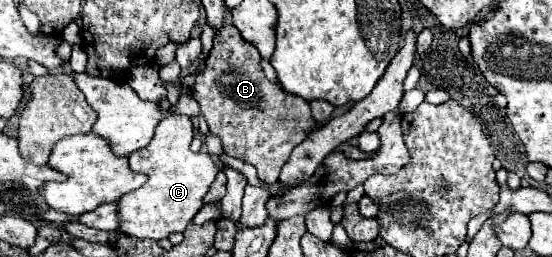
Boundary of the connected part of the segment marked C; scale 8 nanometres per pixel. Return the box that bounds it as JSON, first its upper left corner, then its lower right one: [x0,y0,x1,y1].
[116,112,220,240]

